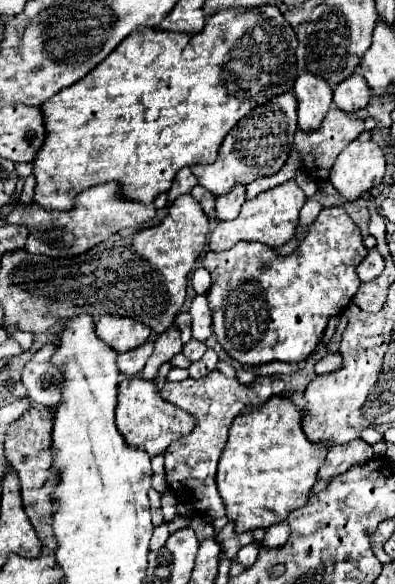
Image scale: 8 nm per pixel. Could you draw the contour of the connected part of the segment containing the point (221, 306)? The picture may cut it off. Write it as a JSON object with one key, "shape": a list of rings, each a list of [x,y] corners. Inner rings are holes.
{"shape":[[[342,206],[326,208],[310,226],[302,244],[290,254],[280,256],[264,244],[242,242],[230,248],[230,252],[208,252],[202,258],[204,268],[210,270],[212,288],[208,292],[208,304],[214,312],[214,334],[220,346],[238,362],[246,366],[260,366],[266,362],[302,362],[322,342],[328,320],[348,308],[358,292],[360,280],[356,276],[358,264],[366,258],[368,250],[362,242],[358,226],[350,220]]]}

